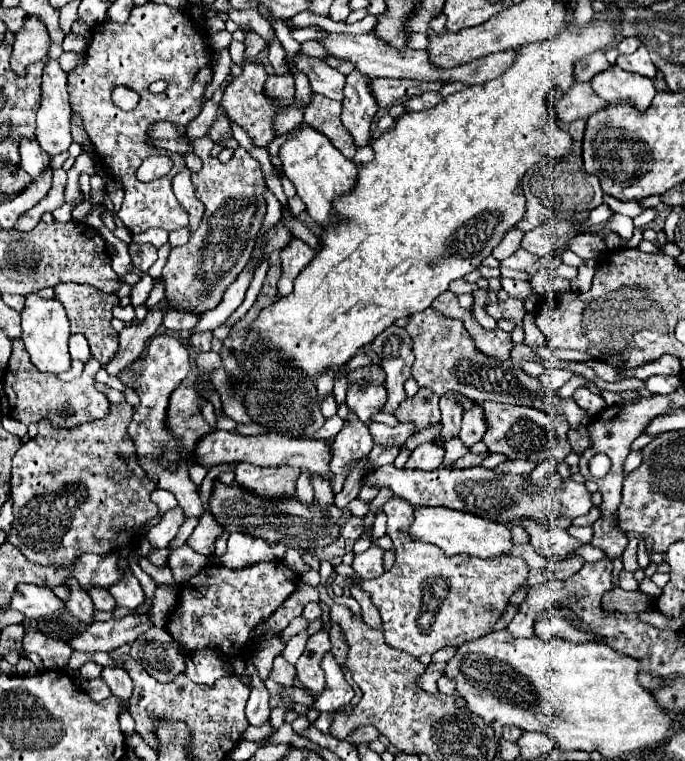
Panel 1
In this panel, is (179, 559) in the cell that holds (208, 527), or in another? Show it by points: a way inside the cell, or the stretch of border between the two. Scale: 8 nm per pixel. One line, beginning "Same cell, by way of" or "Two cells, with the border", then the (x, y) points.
Two cells, with the border (186, 544), (190, 545), (191, 549), (194, 549), (197, 553), (200, 553), (201, 555), (206, 555), (207, 557), (212, 557)

